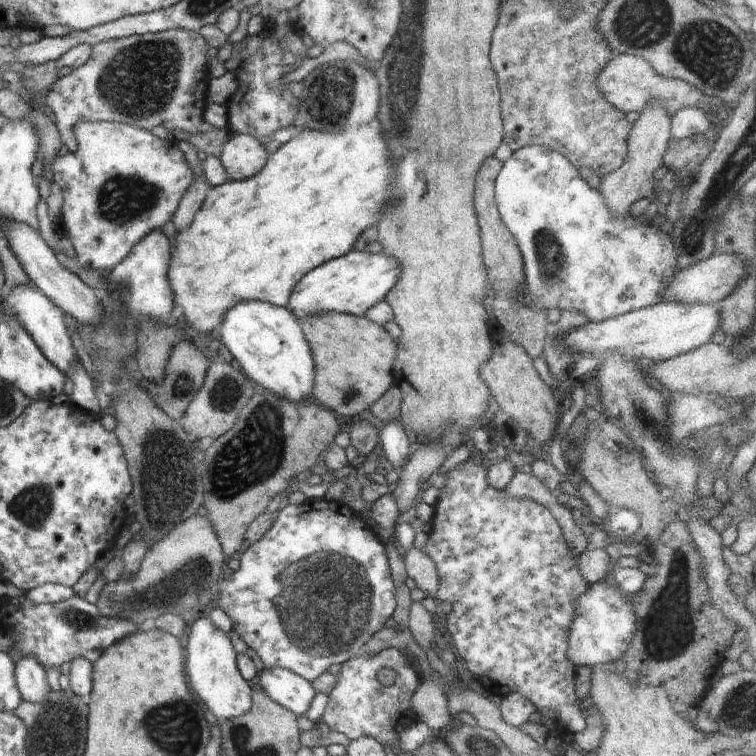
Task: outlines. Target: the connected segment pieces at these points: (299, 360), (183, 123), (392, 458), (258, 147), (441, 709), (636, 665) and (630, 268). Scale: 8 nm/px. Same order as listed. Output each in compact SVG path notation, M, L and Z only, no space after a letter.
M265 301L238 302L223 315L216 334L240 363L243 372L259 389L270 390L277 396L293 402L312 399L311 391L315 381L314 362L298 319L288 306L278 307Z
M170 29L156 33L146 33L142 35L134 35L128 38L118 38L116 40L106 40L106 42L98 42L92 47L92 54L88 58L88 62L79 68L70 71L64 71L62 78L58 79L52 90L48 93L47 104L52 115L57 122L58 132L60 134L61 143L68 147L70 152L76 152L77 142L74 136L74 126L79 121L108 121L120 124L128 124L136 128L151 131L154 126L163 126L168 131L182 130L186 134L200 134L202 122L204 122L204 113L209 104L206 99L206 90L208 90L207 54L211 43L206 41L199 31L190 31L183 29Z
M388 421L379 431L379 446L381 454L386 461L388 468L396 468L399 472L408 460L408 452L410 452L410 442L406 435L405 428L400 421Z
M246 134L232 135L222 148L222 162L229 181L242 181L258 174L266 165L268 154L263 141Z
M430 674L430 678L416 690L410 706L419 720L435 733L446 728L451 720L446 696L436 674Z
M670 522L650 548L650 554L654 559L656 576L647 578L642 590L633 594L631 604L636 616L635 632L623 655L622 672L636 686L670 688L670 694L680 698L680 707L672 706L672 711L685 717L691 707L698 708L704 692L712 686L710 676L702 676L698 670L706 670L708 666L719 668L720 660L725 660L725 652L731 646L736 627L711 604L701 557L686 523Z
M540 145L524 146L524 148L512 152L512 156L502 163L502 168L495 181L495 202L498 213L506 224L506 229L510 230L510 234L514 236L520 254L522 254L522 286L518 286L516 292L519 294L515 296L524 305L530 305L532 309L542 309L546 312L554 307L560 308L561 312L564 309L573 309L583 313L590 321L601 322L611 317L618 317L634 310L659 304L667 297L670 282L677 276L676 250L674 250L674 244L672 244L669 234L665 233L662 227L652 226L651 223L641 220L634 220L634 217L629 214L626 214L624 218L614 218L614 214L608 210L606 198L600 194L600 190L590 188L579 173L578 168L570 164L568 158L560 152Z

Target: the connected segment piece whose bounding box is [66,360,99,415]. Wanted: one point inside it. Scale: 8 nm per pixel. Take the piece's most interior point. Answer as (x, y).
(84, 396)

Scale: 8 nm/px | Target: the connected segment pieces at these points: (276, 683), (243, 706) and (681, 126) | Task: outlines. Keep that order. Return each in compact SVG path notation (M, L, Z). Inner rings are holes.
M264 668L260 685L274 702L290 710L296 717L308 712L317 694L312 683L286 668Z
M202 616L192 624L183 645L189 688L204 705L210 719L222 722L246 714L252 708L252 690L238 671L238 655L230 636L216 628L210 616Z
M698 106L680 108L672 119L672 138L689 138L704 134L713 124L711 116Z

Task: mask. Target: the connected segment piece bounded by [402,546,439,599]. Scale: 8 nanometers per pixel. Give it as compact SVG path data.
M412 546L402 552L408 577L416 582L417 587L428 593L429 597L436 599L439 586L439 577L432 558L424 552Z

